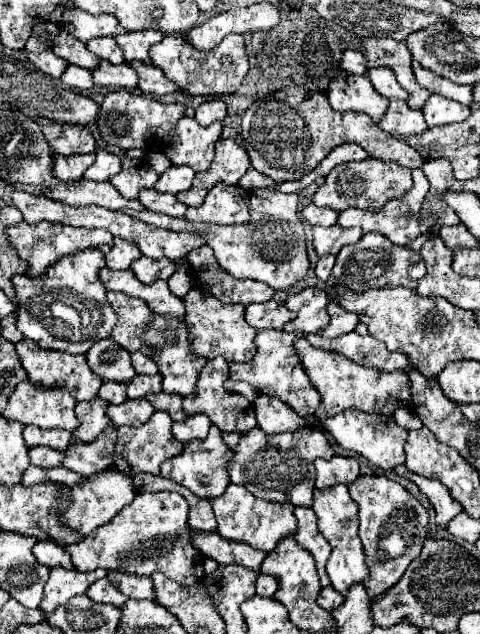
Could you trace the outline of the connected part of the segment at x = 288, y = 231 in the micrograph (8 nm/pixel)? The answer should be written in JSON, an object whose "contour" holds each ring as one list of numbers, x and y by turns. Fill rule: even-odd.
{"contour":[[259,189,251,195,251,221,243,225,205,225,205,241,213,249,221,269,239,279,263,281,275,291,291,289,307,275,303,223,297,217,297,193]]}

